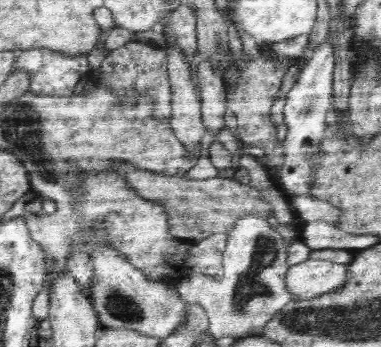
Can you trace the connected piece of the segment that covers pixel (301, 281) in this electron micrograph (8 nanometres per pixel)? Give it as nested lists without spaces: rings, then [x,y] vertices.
[[[307,259],[305,262],[290,265],[285,277],[286,289],[292,294],[293,300],[307,300],[320,294],[334,291],[348,279],[348,265],[337,264],[328,260]]]

